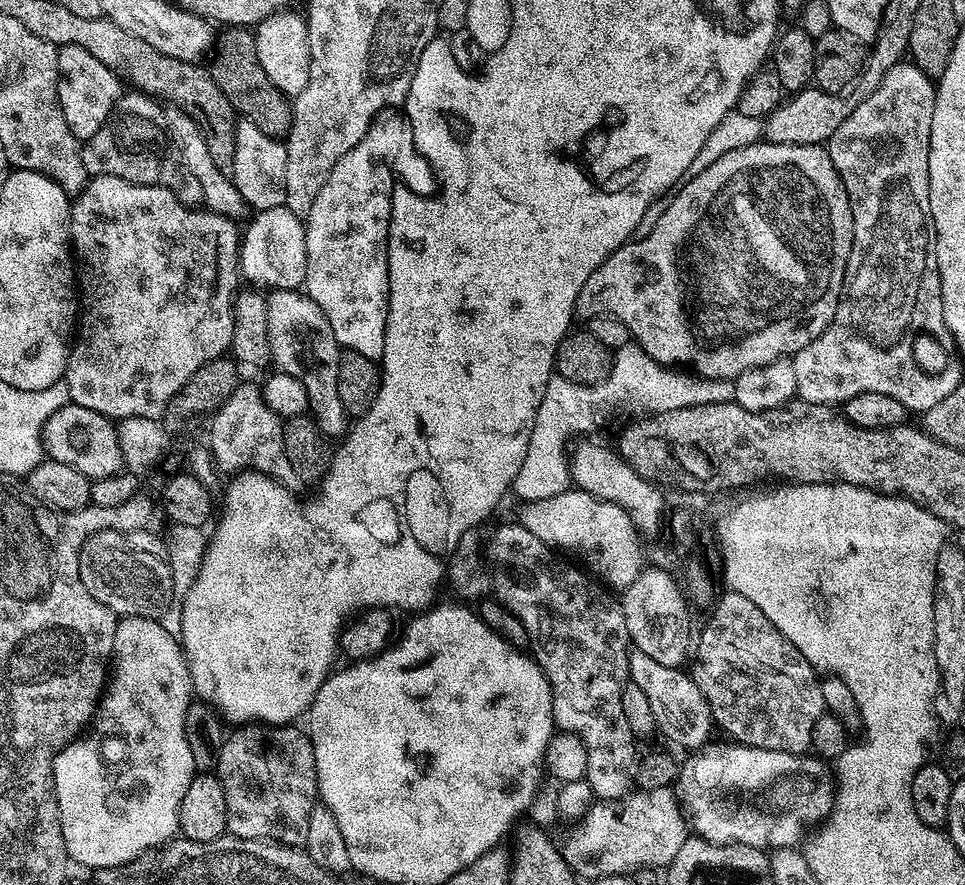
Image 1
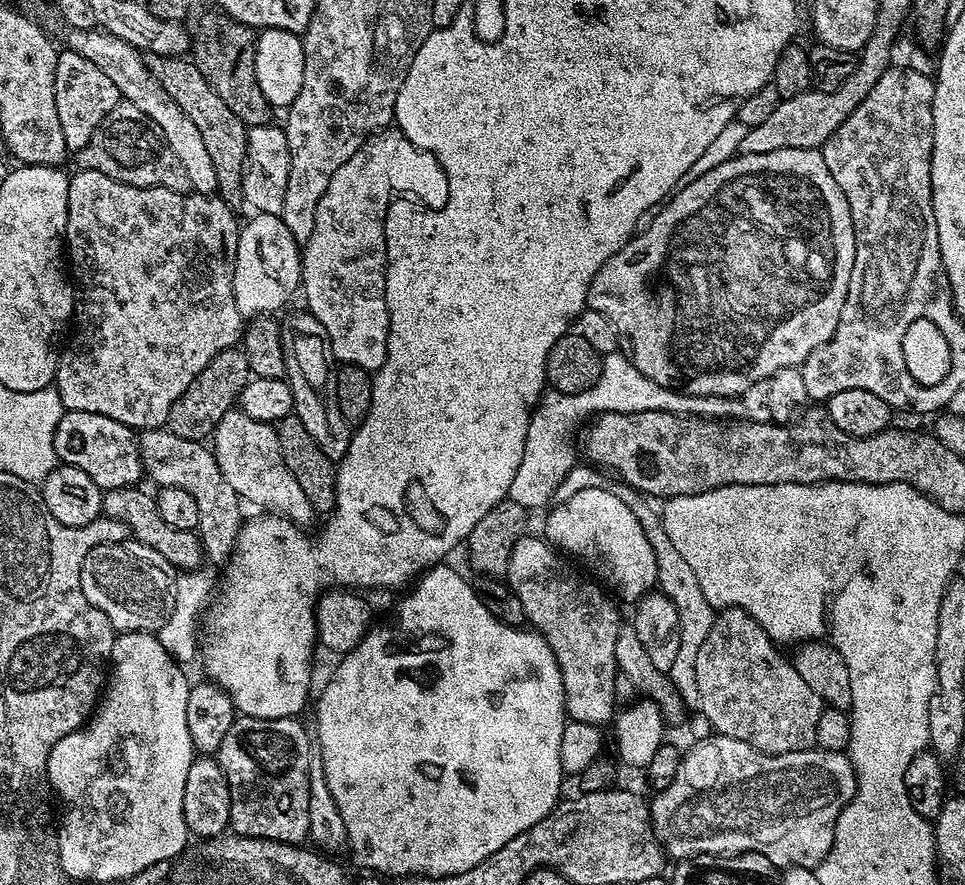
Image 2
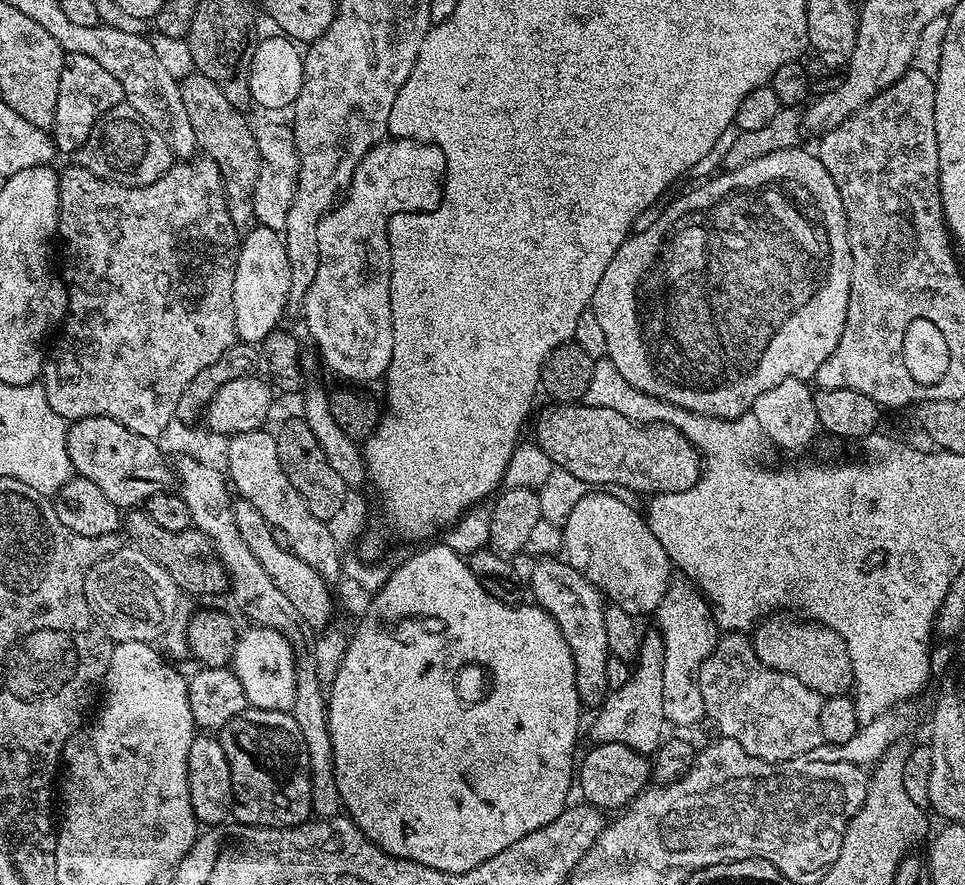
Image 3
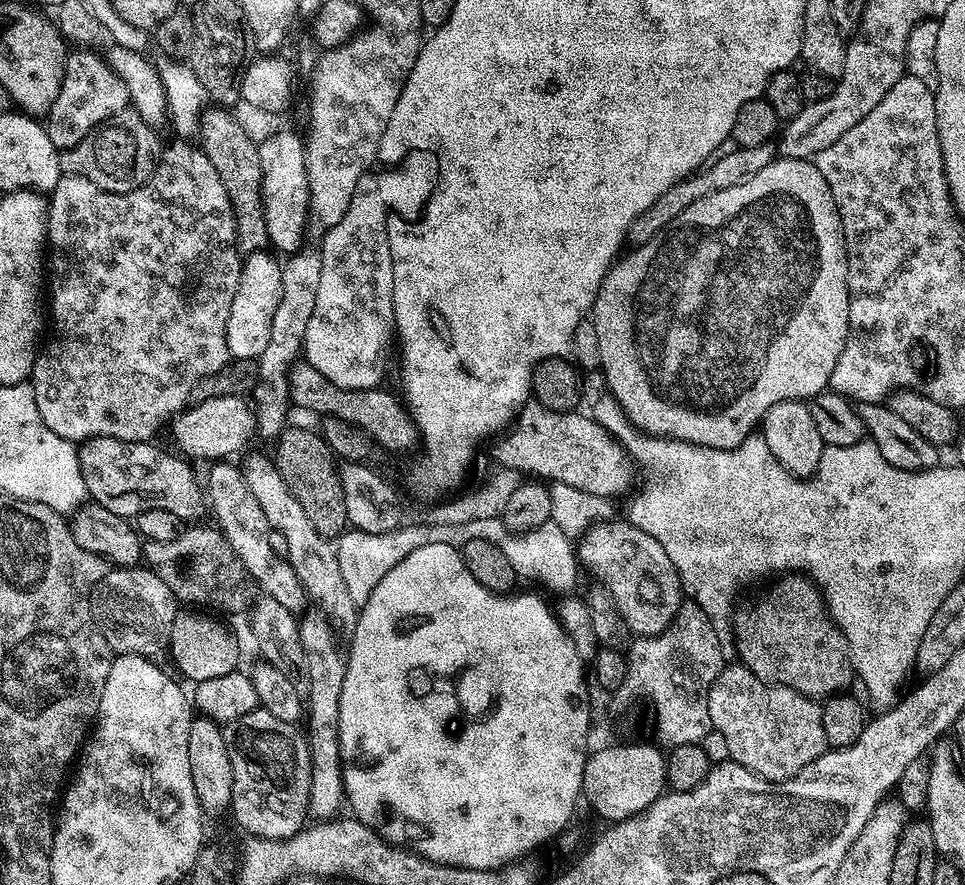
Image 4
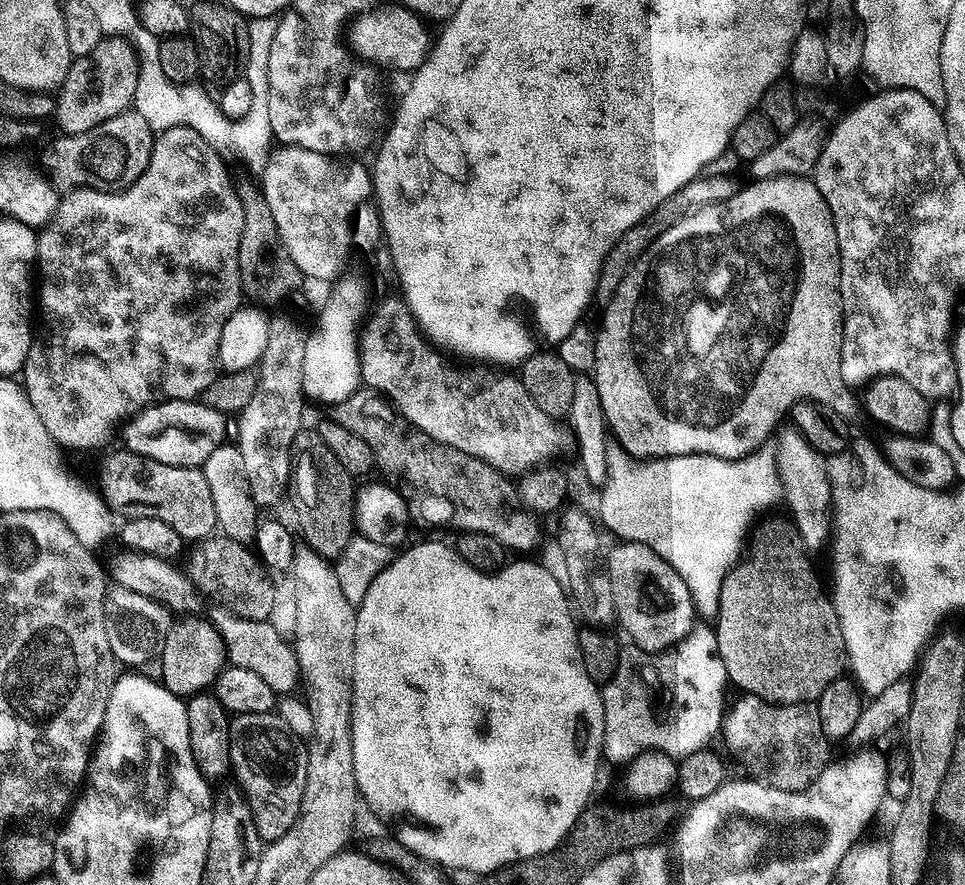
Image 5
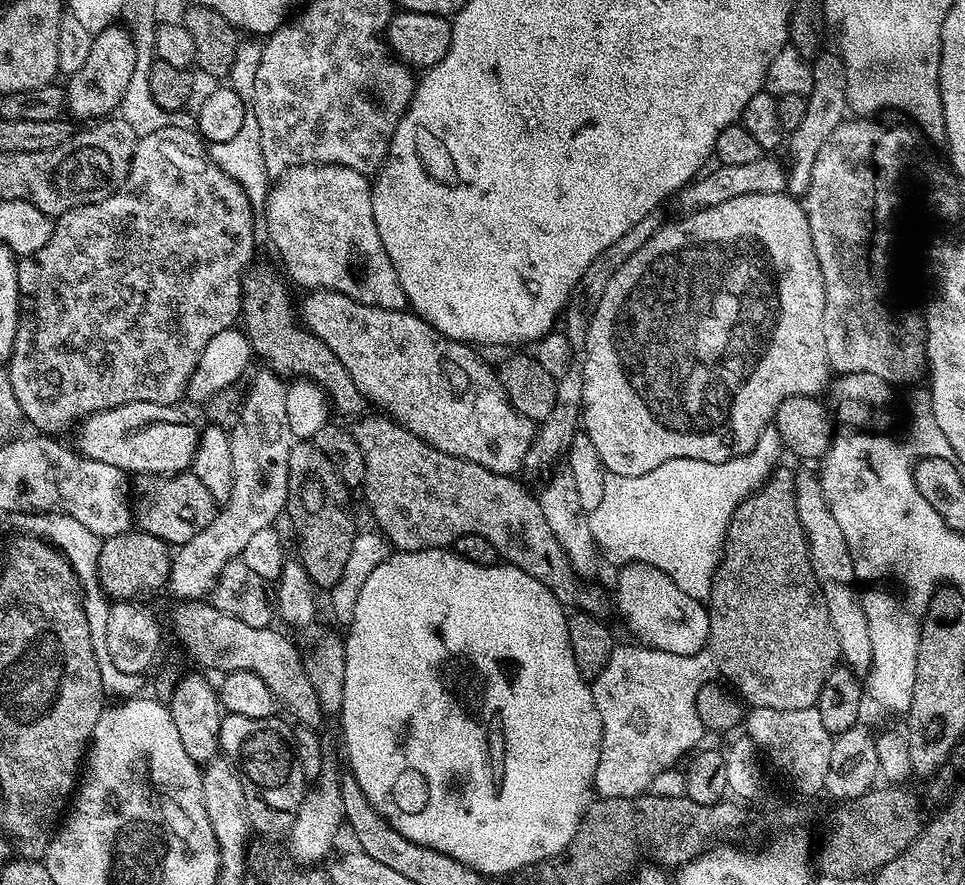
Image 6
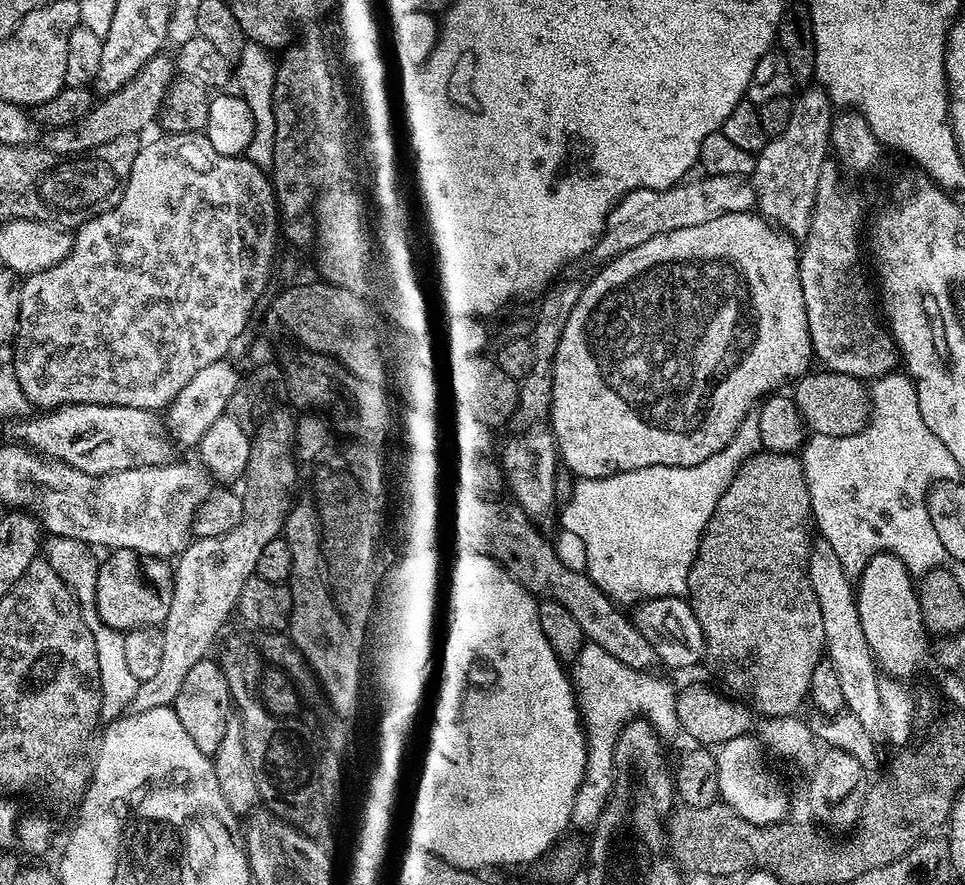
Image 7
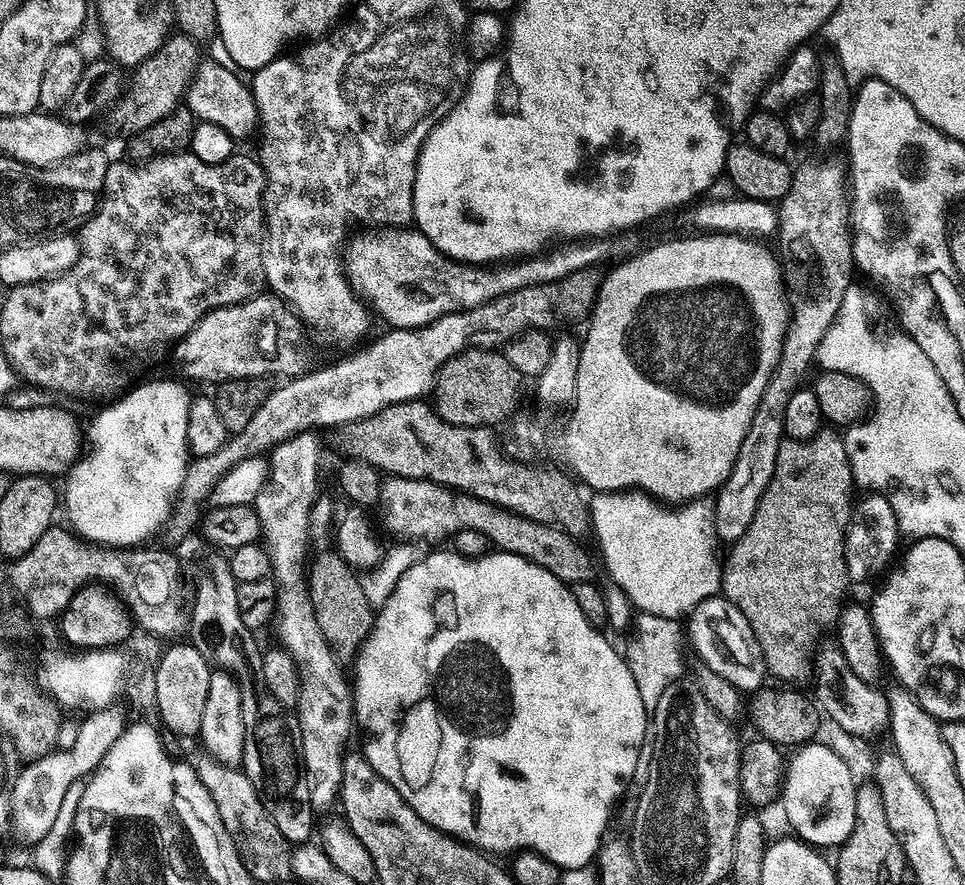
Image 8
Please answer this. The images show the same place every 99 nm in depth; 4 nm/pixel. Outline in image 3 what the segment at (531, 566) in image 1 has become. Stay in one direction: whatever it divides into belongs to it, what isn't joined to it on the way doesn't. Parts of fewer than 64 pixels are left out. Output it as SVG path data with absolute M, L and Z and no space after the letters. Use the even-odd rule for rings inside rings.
M540 558L532 568L532 596L537 605L548 613L560 627L562 638L566 640L576 671L576 689L581 705L600 706L610 691L607 684L606 666L610 653L606 638L604 611L606 600L599 588L595 588L578 570L558 558Z

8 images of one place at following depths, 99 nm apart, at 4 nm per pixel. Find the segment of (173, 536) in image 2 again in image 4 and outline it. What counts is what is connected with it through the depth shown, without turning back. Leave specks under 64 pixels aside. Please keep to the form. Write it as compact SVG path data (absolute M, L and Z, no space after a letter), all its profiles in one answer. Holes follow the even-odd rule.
M188 526L181 531L181 534L178 538L174 538L174 542L154 542L153 540L147 541L142 548L143 559L149 563L147 565L151 568L151 571L156 572L158 578L166 582L166 586L170 588L176 597L177 601L183 602L188 606L199 606L204 610L214 610L212 608L217 608L220 612L244 612L248 608L248 603L252 600L252 590L254 592L254 584L252 580L249 579L246 566L242 564L242 559L238 558L238 554L234 552L230 542L226 540L223 533L216 526L211 526L211 528L196 528L200 526Z

